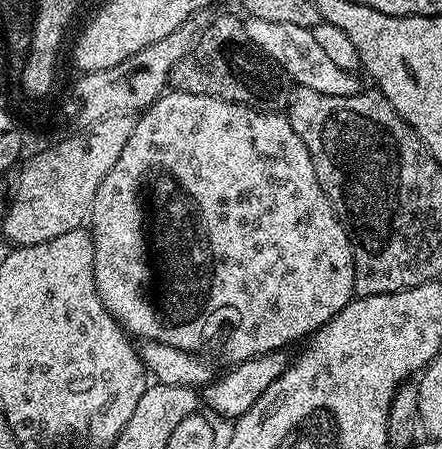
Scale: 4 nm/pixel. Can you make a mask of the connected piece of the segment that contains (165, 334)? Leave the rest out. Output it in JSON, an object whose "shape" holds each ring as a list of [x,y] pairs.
{"shape":[[[174,89],[162,94],[134,121],[127,145],[123,147],[123,152],[119,152],[119,160],[115,160],[111,172],[103,176],[103,182],[95,192],[91,211],[91,237],[93,279],[97,285],[97,295],[105,309],[130,335],[138,334],[141,340],[162,342],[171,348],[190,352],[214,350],[222,354],[229,364],[246,362],[249,358],[257,358],[272,350],[285,350],[300,338],[308,339],[326,326],[355,297],[353,249],[343,224],[315,176],[307,144],[299,140],[295,128],[291,128],[284,113],[254,110],[251,106],[241,106],[238,102],[228,102],[215,96],[199,96]]]}

